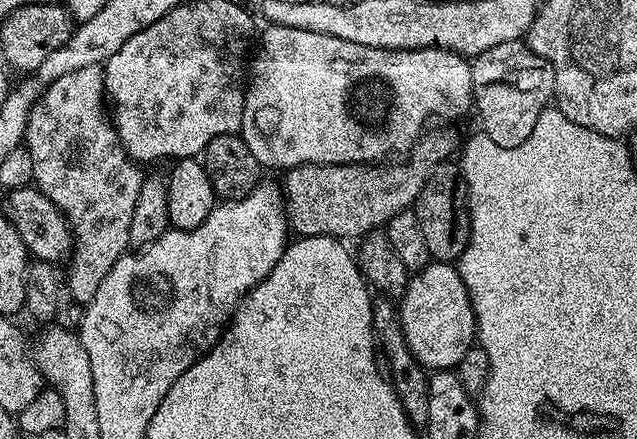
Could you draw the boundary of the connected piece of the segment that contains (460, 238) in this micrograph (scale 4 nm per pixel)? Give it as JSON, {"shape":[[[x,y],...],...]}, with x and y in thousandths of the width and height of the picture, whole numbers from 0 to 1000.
{"shape":[[[702,369],[684,378],[684,387],[678,387],[678,405],[666,415],[666,433],[659,433],[659,451],[653,451],[647,481],[653,487],[653,506],[659,506],[666,560],[672,560],[677,585],[688,597],[717,597],[738,549],[738,467],[732,451],[732,408],[724,371]]]}

